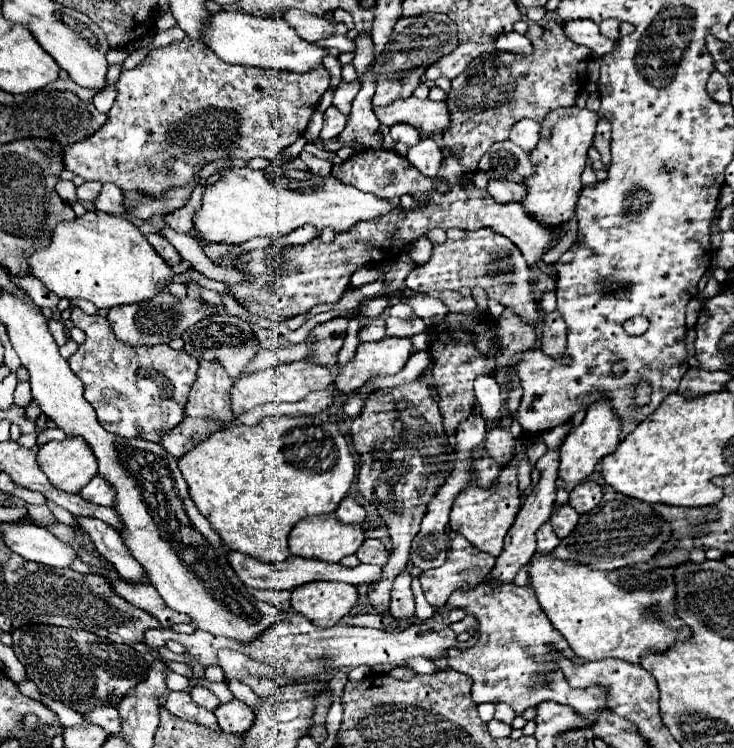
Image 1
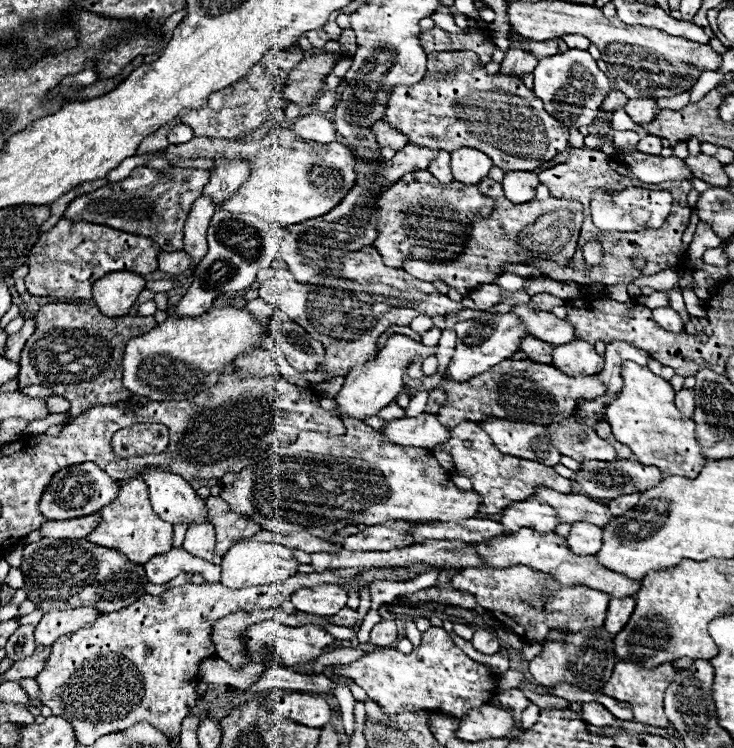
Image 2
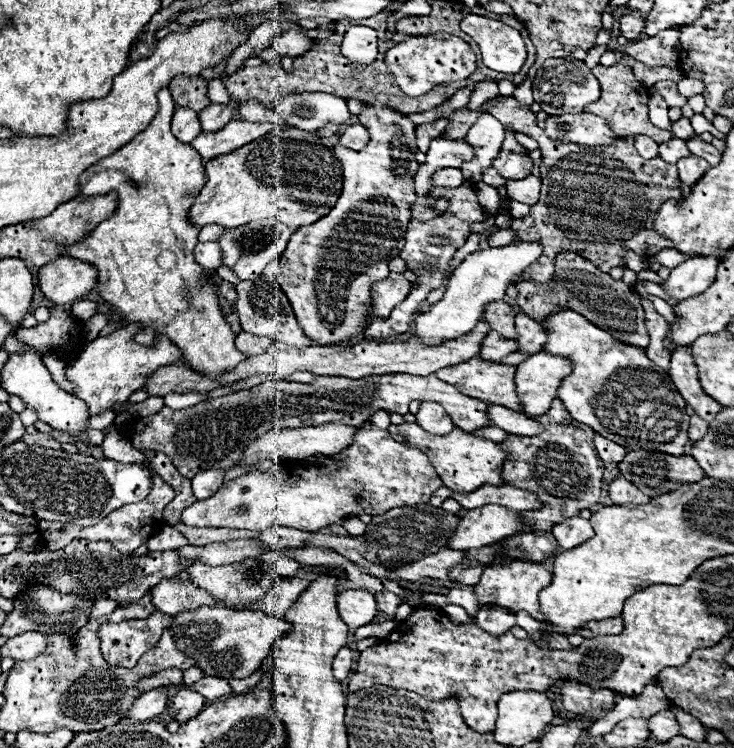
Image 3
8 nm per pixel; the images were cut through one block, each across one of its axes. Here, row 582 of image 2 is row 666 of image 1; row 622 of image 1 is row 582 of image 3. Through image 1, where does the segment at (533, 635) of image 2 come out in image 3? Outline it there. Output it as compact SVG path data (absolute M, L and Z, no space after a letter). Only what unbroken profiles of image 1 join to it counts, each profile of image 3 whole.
M512 562L506 566L490 566L482 572L482 578L478 586L474 586L476 596L480 600L480 606L494 604L504 606L510 610L526 610L532 618L544 622L544 614L540 614L538 594L552 582L552 572L544 568L544 564L532 564L532 562Z

